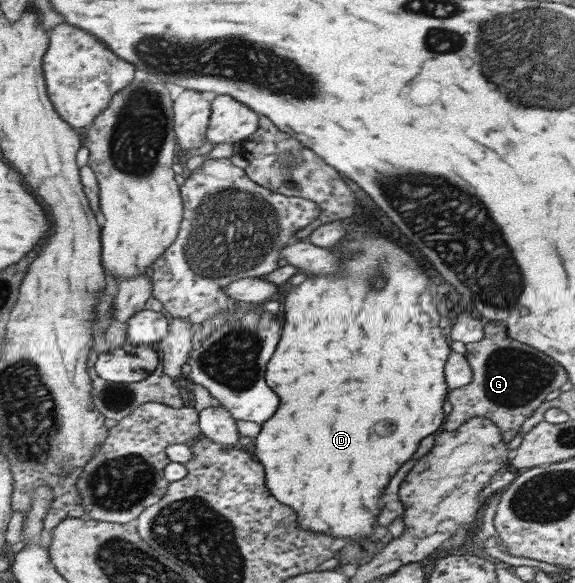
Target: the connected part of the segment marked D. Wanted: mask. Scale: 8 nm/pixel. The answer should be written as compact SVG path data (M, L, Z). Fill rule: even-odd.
M351 232L338 246L344 256L343 268L347 268L347 272L343 272L343 276L337 278L335 275L331 278L317 275L306 278L302 283L293 287L284 298L283 340L279 342L279 352L275 352L275 360L271 360L269 370L267 370L267 384L271 384L271 388L275 388L275 392L279 392L281 406L279 406L279 412L269 422L263 424L263 432L259 434L259 438L256 438L250 448L255 459L261 460L260 463L267 466L265 468L267 486L273 496L296 510L299 525L308 531L327 533L334 537L343 536L348 540L359 541L365 537L374 538L373 524L375 521L378 522L375 518L379 518L383 514L382 508L379 506L381 504L379 498L381 498L385 486L391 482L391 478L397 474L397 470L407 460L411 460L411 456L417 452L421 440L435 434L437 430L440 431L445 422L443 404L445 404L445 400L448 400L447 394L449 394L449 390L447 390L449 385L445 380L445 364L450 359L452 352L449 342L443 334L443 328L441 328L441 314L435 304L431 278L425 274L425 270L421 270L417 260L407 250L403 250L397 242L393 242L387 236L377 234L377 232L362 232L359 238L355 238L355 234ZM377 272L383 272L383 276L387 278L387 286L383 290L371 288L371 276ZM351 374L367 374L369 378L377 378L375 380L377 384L365 386L367 390L361 390L361 386L359 386L359 390L357 390L351 386L351 378L349 378Z

